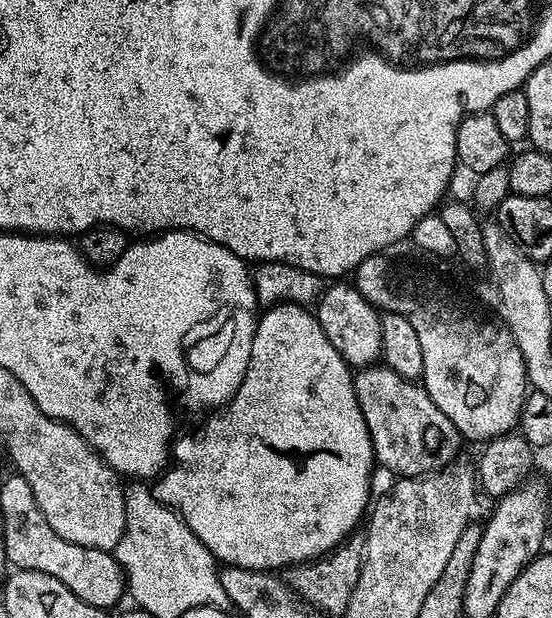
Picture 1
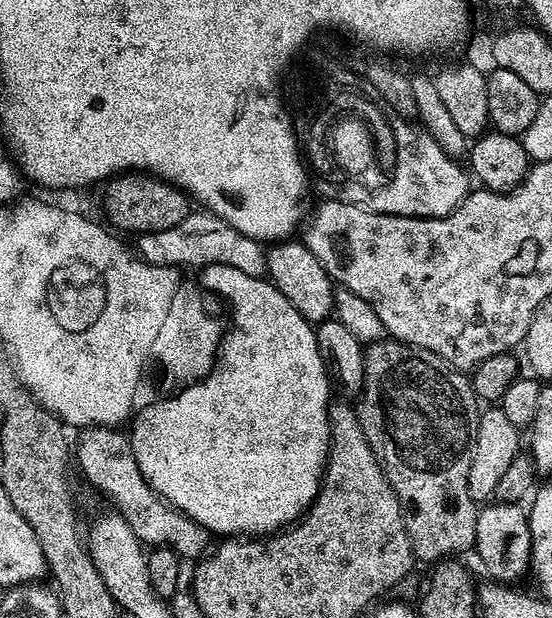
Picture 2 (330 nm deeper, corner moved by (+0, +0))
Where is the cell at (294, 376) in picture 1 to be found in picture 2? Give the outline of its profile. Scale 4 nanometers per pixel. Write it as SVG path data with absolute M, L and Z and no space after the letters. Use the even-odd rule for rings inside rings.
M209 266L199 273L199 287L214 292L217 288L222 289L222 296L230 298L234 305L232 313L236 315L236 335L232 336L226 349L226 362L216 364L214 370L210 370L201 380L187 388L179 389L171 396L165 396L162 400L156 400L150 406L136 413L131 421L132 432L130 439L134 458L138 462L138 470L142 470L142 478L152 485L152 488L163 500L167 500L173 508L189 516L195 524L200 524L208 529L209 533L220 538L264 538L269 534L275 534L300 519L308 508L316 500L320 492L320 485L324 479L324 469L328 463L328 388L330 389L330 377L324 360L320 357L320 347L316 341L316 329L309 324L294 306L282 295L271 282L259 276L242 274L242 270L234 270L232 266L225 268Z

